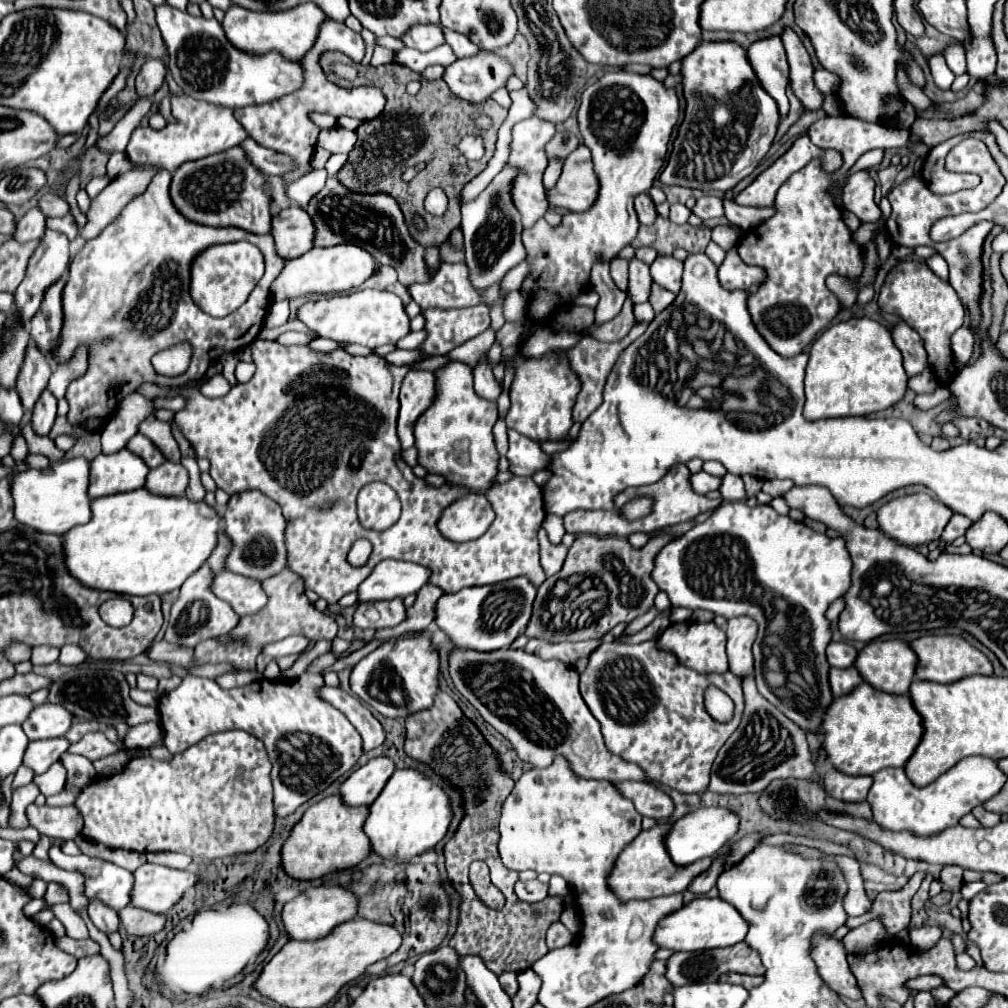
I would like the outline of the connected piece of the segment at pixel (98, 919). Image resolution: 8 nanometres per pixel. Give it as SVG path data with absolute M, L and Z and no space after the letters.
M91 901L89 903L89 917L93 921L93 925L103 931L105 935L113 933L119 929L119 917L117 917L117 911L109 909L107 905L103 905L101 901Z

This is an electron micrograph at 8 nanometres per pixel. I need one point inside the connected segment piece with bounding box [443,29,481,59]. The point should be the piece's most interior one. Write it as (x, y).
(461, 46)

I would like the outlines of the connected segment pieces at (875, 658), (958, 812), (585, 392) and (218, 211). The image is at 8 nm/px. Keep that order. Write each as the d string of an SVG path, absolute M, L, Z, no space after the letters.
M877 639L859 651L859 659L855 659L853 667L871 687L883 693L905 695L913 681L915 665L917 657L909 649L909 643L899 639Z
M967 757L943 773L937 781L927 787L915 787L905 777L903 769L881 769L873 775L873 785L867 795L867 803L873 809L873 821L879 821L883 829L911 829L911 833L919 833L919 837L929 837L931 833L941 833L951 825L957 825L959 819L975 805L985 803L993 795L997 795L1007 777L999 771L997 761L987 757Z
M637 323L637 325L631 329L631 333L629 333L625 339L617 341L617 343L599 343L599 341L595 341L595 339L591 339L589 343L585 343L585 339L581 339L577 347L573 347L573 349L567 351L567 357L569 357L569 361L571 361L571 369L581 377L581 391L579 391L575 406L573 407L573 419L575 419L575 421L585 421L585 419L601 405L601 401L603 401L603 385L607 383L607 377L609 377L609 373L611 373L611 369L613 369L613 365L615 365L615 359L619 359L619 355L621 355L637 337L641 337L641 335L645 333L645 329L647 329L645 323Z
M233 147L199 161L187 161L173 173L171 201L183 217L199 225L239 227L263 235L271 231L269 195L263 191L265 177L247 159L243 149Z

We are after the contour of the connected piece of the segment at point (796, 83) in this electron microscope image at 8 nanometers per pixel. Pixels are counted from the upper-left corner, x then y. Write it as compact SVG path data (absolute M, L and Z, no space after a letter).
M785 27L785 31L781 33L781 39L783 39L785 51L787 51L787 59L789 59L789 67L791 67L791 83L793 83L795 95L803 101L807 111L819 109L823 105L823 93L813 83L813 63L809 59L807 49L803 47L801 39L797 37L797 33L791 27Z

